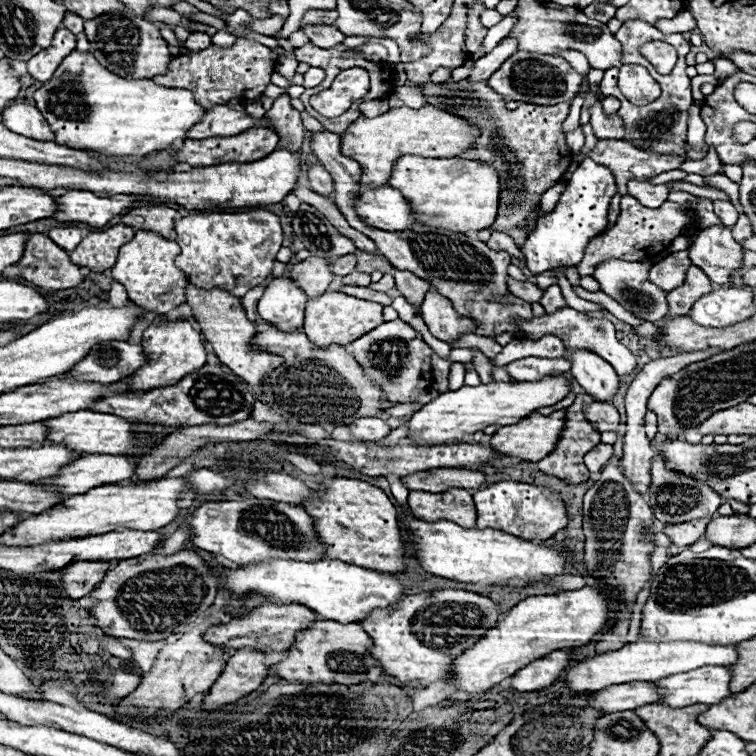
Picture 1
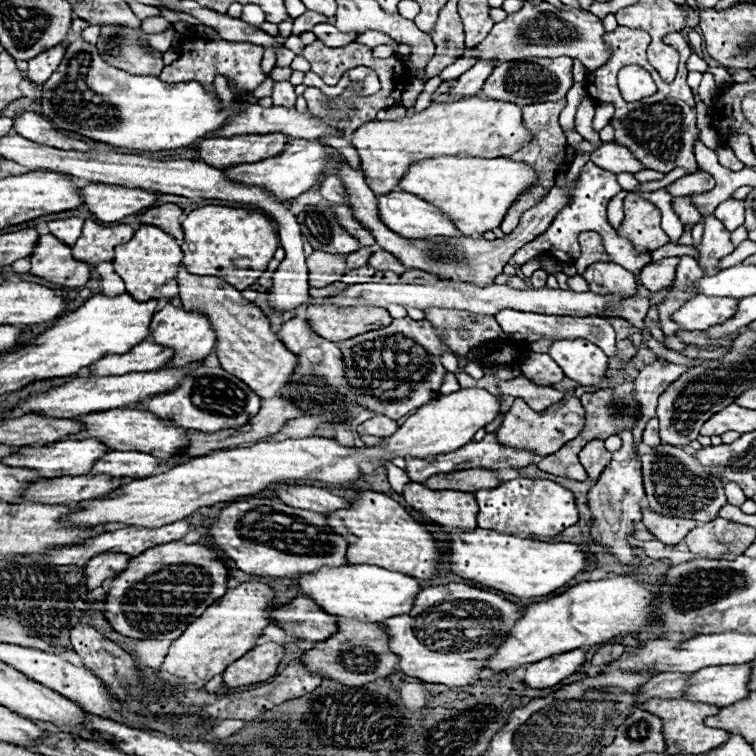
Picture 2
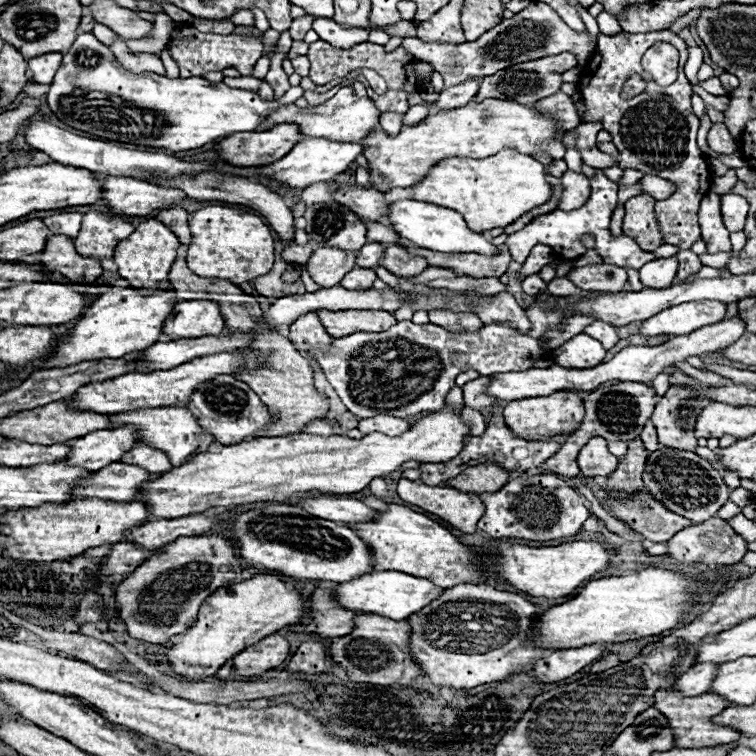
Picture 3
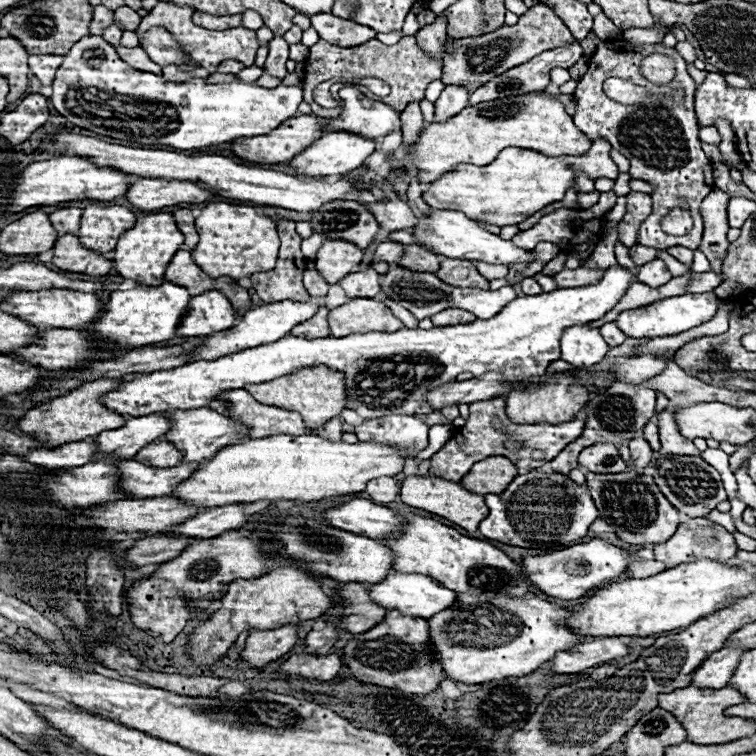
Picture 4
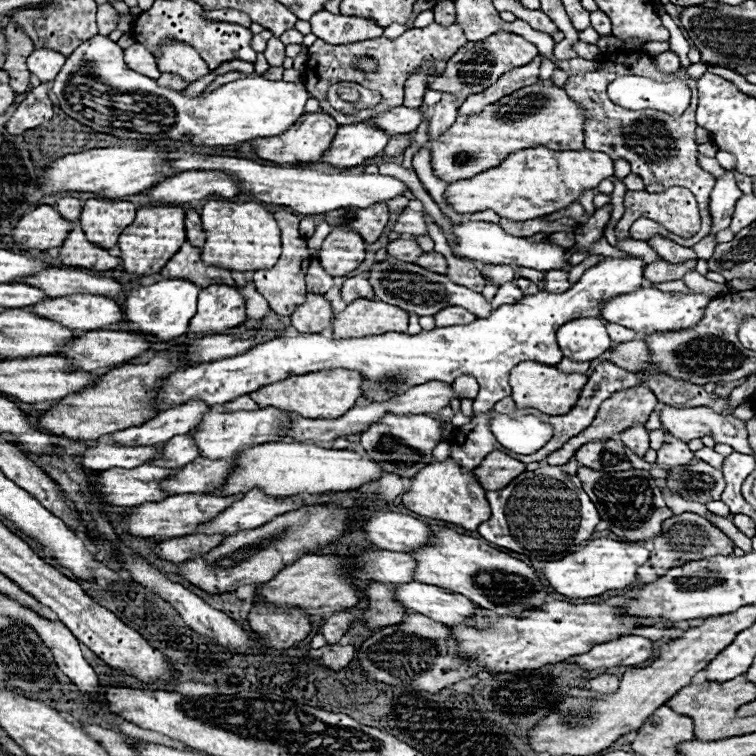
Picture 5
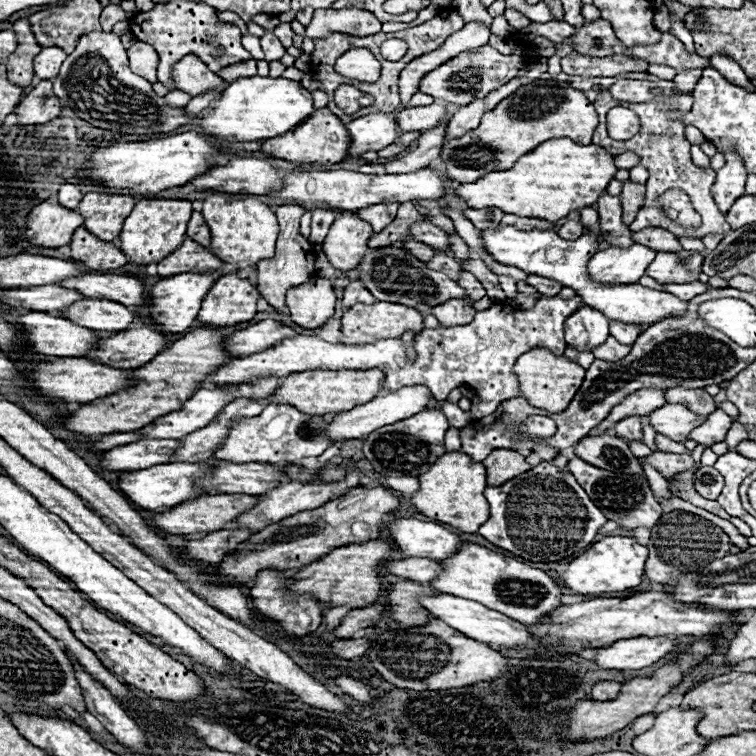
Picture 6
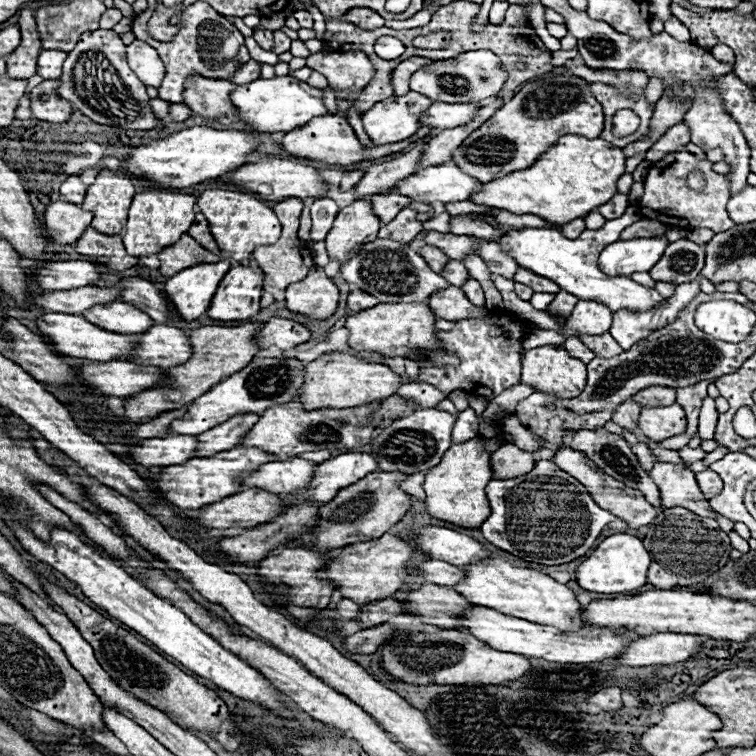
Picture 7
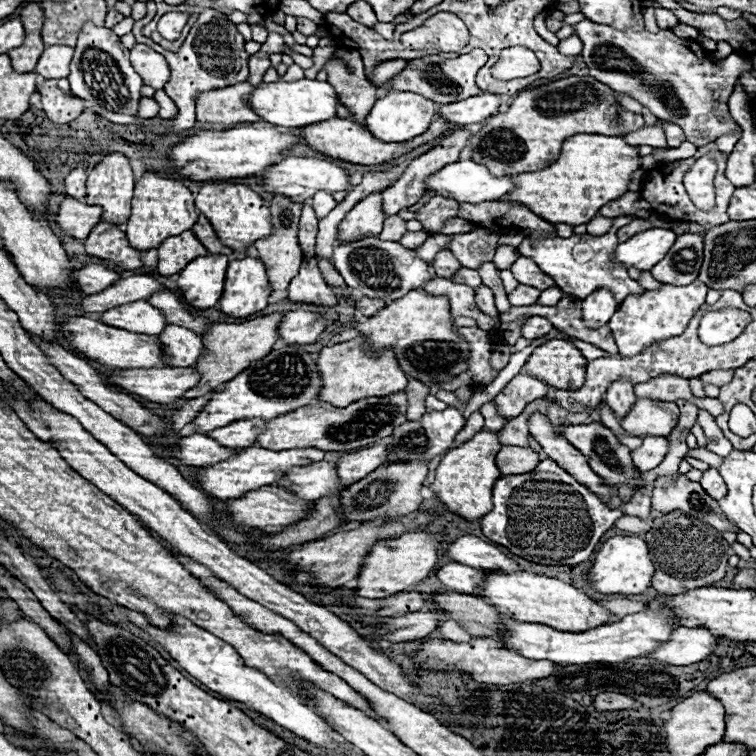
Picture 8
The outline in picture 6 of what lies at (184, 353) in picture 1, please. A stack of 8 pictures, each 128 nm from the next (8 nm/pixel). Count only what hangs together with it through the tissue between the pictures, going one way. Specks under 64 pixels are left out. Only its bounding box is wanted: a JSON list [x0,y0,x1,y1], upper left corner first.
[198,274,260,326]

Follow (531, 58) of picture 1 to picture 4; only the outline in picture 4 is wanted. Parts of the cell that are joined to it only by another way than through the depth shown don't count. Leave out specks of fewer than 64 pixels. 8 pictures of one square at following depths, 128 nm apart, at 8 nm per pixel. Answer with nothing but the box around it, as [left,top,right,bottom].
[468,40,582,106]

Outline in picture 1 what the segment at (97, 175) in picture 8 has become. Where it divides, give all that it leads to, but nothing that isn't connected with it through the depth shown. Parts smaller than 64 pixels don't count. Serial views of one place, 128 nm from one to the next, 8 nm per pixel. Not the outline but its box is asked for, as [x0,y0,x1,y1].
[70,224,134,272]

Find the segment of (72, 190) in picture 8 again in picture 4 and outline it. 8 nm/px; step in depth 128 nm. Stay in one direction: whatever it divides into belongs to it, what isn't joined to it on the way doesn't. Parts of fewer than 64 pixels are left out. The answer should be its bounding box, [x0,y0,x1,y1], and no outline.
[50,208,82,236]

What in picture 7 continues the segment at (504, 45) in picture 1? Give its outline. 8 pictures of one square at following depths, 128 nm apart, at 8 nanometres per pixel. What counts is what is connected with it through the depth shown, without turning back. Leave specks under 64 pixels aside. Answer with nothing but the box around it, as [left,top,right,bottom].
[354,148,422,196]

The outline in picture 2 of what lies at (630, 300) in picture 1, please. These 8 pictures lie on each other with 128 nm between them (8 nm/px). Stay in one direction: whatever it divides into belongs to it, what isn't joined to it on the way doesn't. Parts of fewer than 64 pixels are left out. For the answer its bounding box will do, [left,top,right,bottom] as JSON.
[582,262,636,296]

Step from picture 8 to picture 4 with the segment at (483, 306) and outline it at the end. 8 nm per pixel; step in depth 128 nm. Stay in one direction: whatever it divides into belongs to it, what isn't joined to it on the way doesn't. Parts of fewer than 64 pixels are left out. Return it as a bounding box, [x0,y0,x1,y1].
[436,258,488,288]

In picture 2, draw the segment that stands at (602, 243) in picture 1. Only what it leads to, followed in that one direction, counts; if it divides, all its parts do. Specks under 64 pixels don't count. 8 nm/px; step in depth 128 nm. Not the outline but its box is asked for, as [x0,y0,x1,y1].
[575,192,700,275]

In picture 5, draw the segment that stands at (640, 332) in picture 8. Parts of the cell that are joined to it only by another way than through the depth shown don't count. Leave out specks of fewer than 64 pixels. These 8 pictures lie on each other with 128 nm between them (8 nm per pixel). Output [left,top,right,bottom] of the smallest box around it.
[606,322,634,342]

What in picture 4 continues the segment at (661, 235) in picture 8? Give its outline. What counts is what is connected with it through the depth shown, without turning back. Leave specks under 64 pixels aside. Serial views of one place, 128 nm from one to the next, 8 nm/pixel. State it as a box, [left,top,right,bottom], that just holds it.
[104,264,634,418]

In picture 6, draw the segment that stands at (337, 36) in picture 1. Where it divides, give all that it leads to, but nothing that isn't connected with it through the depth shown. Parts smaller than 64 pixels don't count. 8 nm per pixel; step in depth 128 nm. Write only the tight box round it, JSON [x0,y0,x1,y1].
[306,8,382,38]

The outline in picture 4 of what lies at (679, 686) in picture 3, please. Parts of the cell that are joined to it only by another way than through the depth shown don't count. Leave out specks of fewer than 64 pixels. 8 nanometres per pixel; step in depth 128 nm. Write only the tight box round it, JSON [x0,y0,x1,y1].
[692,646,746,688]

